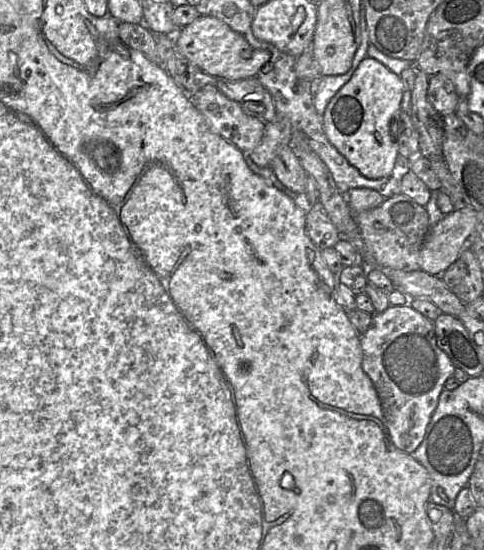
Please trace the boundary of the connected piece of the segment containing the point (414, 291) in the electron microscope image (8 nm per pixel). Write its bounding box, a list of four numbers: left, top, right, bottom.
[378,267,466,317]

